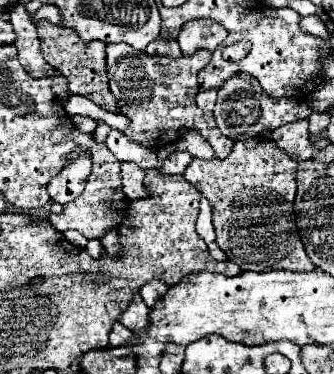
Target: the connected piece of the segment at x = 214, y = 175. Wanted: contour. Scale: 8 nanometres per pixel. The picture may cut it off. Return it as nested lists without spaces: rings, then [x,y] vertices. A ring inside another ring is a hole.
[[[250,138],[236,142],[230,156],[224,160],[198,160],[194,158],[184,170],[184,178],[202,192],[212,206],[212,222],[216,228],[216,242],[228,256],[228,260],[236,262],[242,270],[292,270],[292,272],[308,272],[314,270],[312,260],[308,258],[302,240],[296,230],[294,218],[294,196],[296,196],[296,168],[298,162],[290,160],[282,148],[278,148],[270,138]]]

